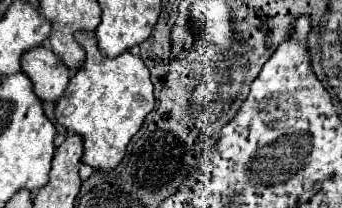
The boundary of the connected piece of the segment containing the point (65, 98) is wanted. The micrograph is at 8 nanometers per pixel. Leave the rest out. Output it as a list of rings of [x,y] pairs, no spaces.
[[[75,32],[75,40],[85,48],[85,64],[71,78],[67,92],[57,100],[55,118],[65,128],[75,130],[85,138],[83,162],[99,170],[113,170],[125,156],[125,148],[141,128],[145,116],[155,106],[151,74],[139,54],[131,50],[117,58],[101,54],[95,32]]]

